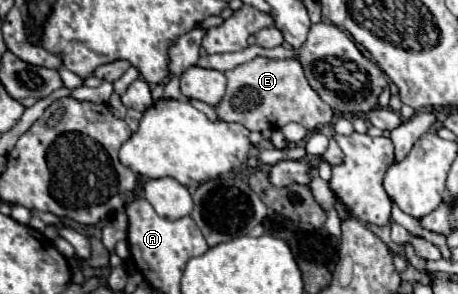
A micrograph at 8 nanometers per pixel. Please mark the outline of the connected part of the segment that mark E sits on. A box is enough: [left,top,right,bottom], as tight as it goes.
[216,57,334,131]

